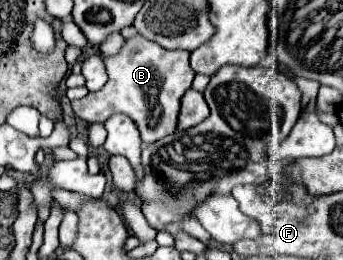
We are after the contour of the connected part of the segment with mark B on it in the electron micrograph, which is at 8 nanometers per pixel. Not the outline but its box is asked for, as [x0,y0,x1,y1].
[72,35,194,143]

